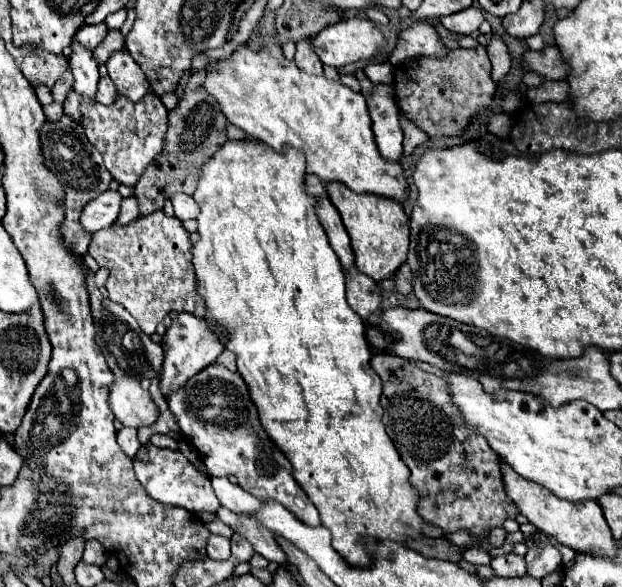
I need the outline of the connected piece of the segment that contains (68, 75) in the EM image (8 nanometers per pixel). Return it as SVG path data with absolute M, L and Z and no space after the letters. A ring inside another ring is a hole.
M69 67L65 71L62 79L64 80L59 80L52 91L53 101L58 103L65 101L67 93L72 89L74 84L74 77Z

